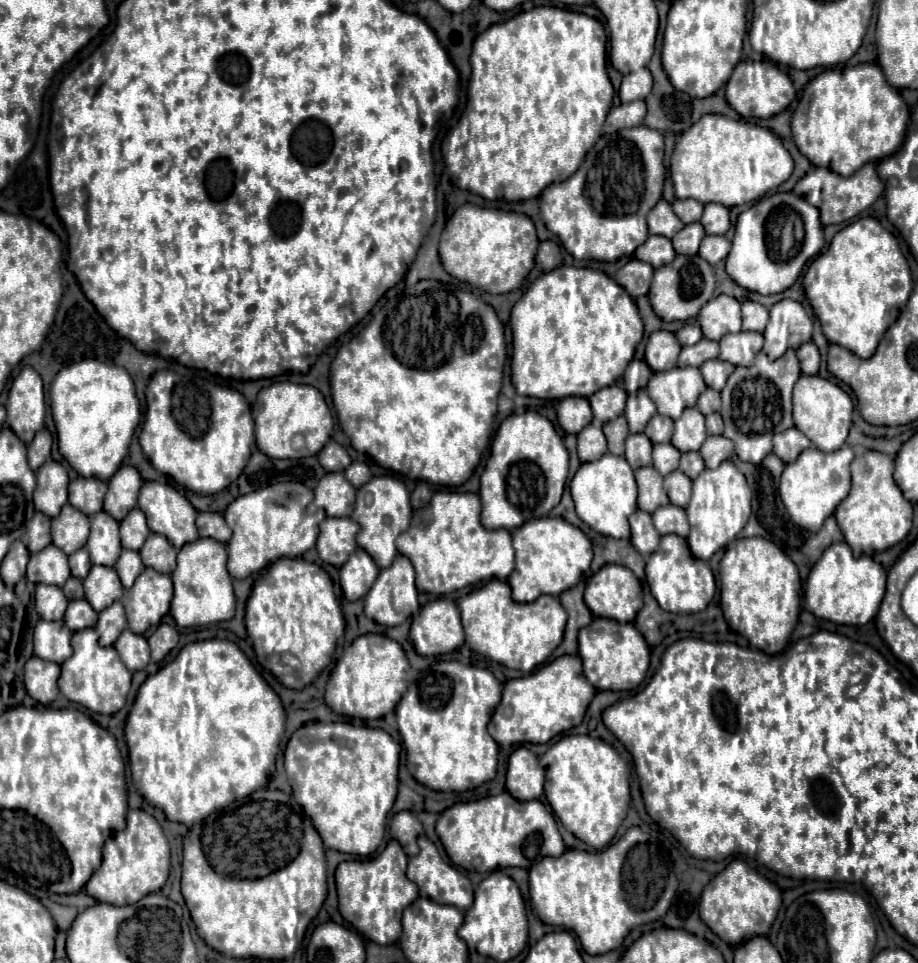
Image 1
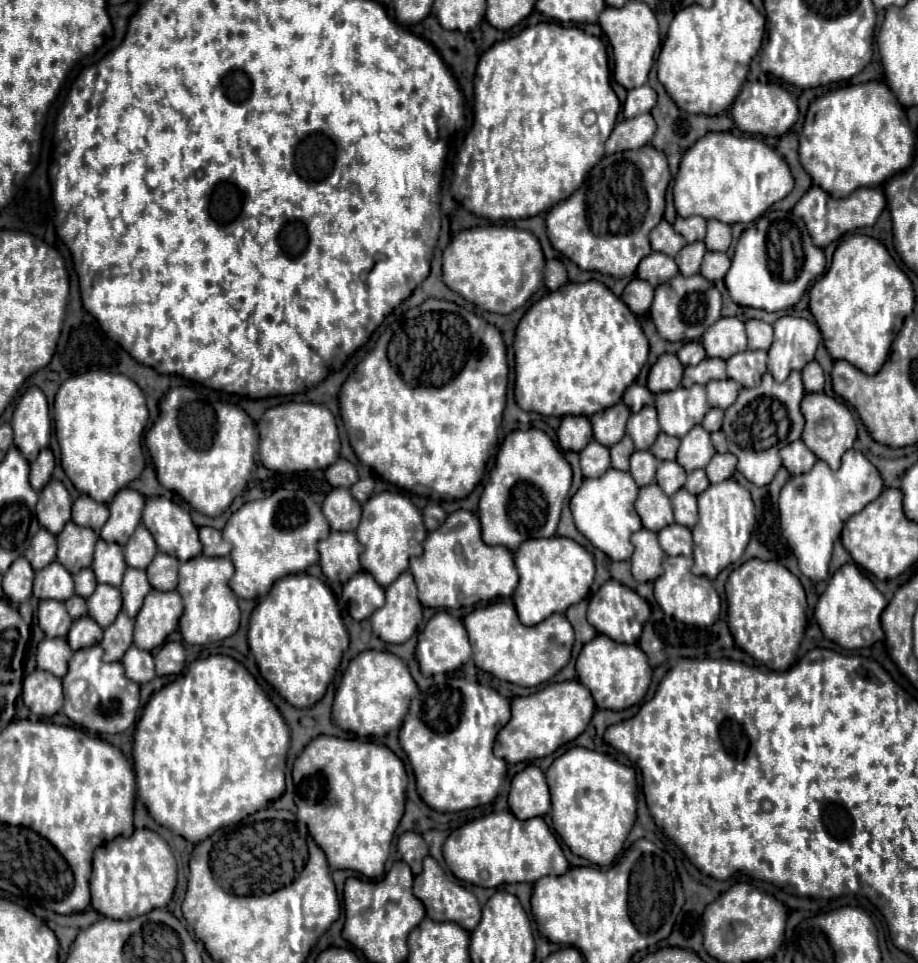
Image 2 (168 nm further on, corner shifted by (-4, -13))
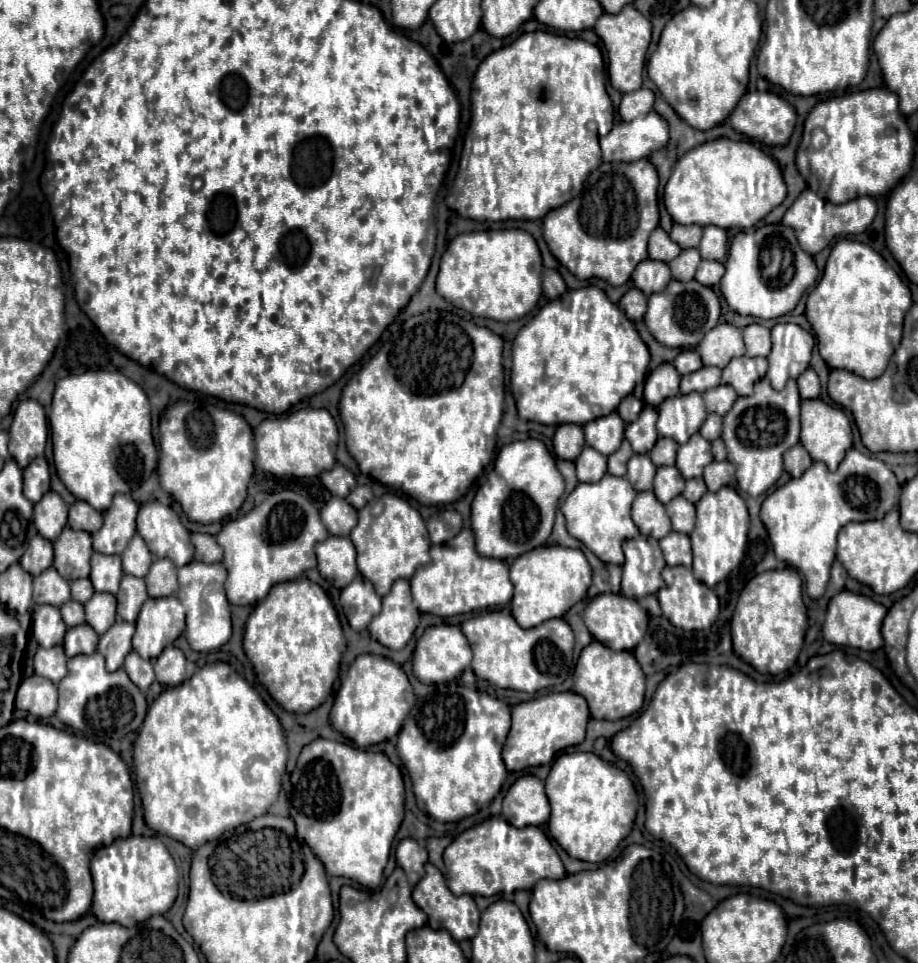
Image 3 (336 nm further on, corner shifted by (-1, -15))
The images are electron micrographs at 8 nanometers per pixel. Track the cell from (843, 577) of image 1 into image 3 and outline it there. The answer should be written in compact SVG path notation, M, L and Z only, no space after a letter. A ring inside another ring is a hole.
M841 591L835 595L827 607L825 623L823 623L823 637L825 641L833 645L845 645L845 647L855 647L863 651L877 651L883 645L881 637L881 623L887 615L887 609L881 603L875 603L869 597L863 595L853 595L849 591Z

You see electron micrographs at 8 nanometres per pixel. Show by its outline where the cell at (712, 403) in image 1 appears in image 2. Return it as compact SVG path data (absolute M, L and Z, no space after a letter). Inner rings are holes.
M710 409L702 421L704 429L708 429L708 433L712 431L718 431L722 427L722 417L724 417L724 411L722 409Z

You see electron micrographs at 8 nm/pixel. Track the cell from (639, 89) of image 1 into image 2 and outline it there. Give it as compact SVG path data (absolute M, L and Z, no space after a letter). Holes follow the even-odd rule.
M642 85L628 91L622 111L624 111L624 117L630 119L640 113L648 113L654 105L656 105L656 91L650 85Z

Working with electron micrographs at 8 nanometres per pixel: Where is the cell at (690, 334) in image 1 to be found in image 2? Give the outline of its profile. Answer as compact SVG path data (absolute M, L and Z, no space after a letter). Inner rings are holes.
M690 341L682 345L682 349L678 351L678 357L682 365L698 365L702 359L706 359L706 351L700 341Z

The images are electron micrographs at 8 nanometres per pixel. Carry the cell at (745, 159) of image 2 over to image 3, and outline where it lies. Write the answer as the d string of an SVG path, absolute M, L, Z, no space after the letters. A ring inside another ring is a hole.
M713 139L685 153L665 185L663 201L679 225L717 225L721 229L749 229L769 215L787 195L779 165L747 141Z

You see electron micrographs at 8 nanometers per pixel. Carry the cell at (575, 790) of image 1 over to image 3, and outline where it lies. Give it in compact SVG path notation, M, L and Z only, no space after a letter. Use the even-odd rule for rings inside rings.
M563 753L555 759L545 793L551 803L549 833L575 859L599 863L631 833L637 793L625 771L593 753Z

